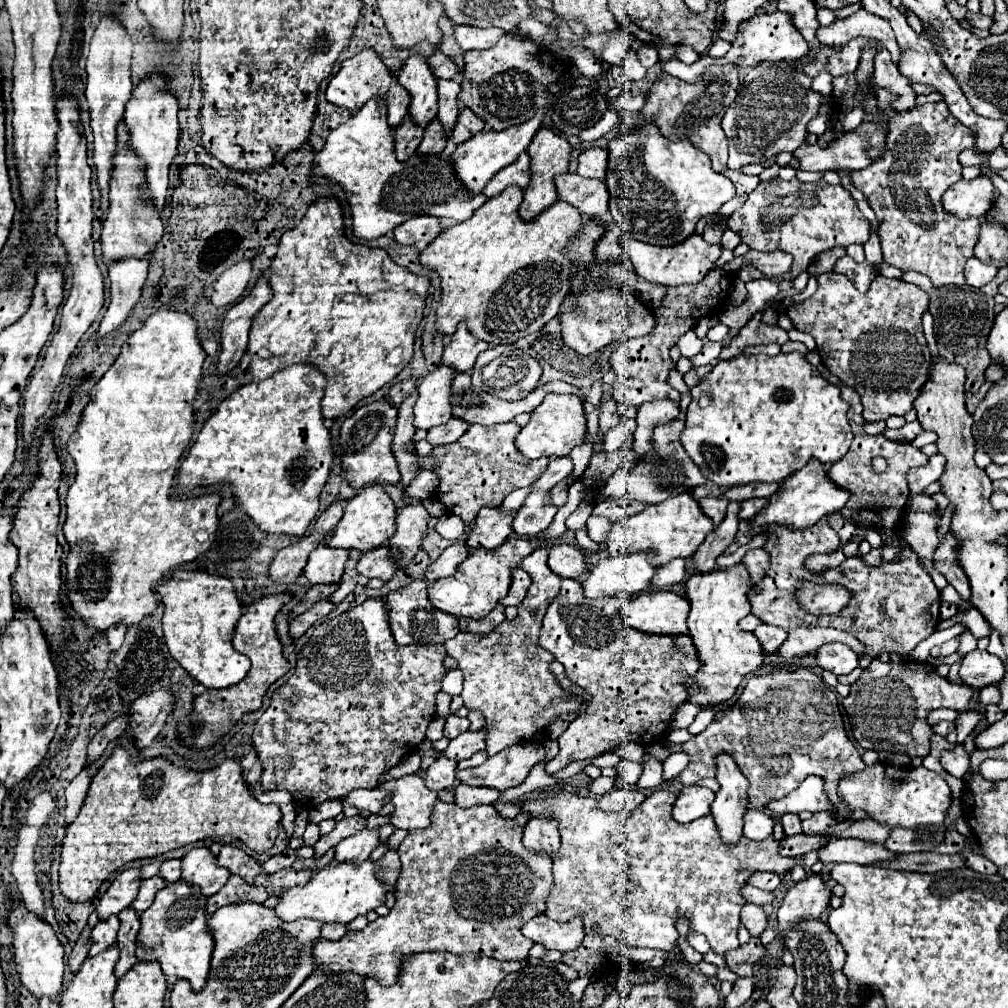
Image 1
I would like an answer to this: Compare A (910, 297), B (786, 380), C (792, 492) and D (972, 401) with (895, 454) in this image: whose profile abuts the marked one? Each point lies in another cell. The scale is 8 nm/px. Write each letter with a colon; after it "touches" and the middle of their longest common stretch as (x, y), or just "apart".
A: touches (859, 397)
B: touches (846, 453)
C: touches (837, 487)
D: apart

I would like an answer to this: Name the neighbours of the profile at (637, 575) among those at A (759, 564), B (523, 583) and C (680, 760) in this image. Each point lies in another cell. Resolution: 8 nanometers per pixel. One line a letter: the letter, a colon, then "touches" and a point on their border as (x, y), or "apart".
A: apart
B: apart
C: apart

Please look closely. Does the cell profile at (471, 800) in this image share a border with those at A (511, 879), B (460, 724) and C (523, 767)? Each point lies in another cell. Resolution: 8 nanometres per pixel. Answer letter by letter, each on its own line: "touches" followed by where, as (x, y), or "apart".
A: touches (473, 806)
B: apart
C: touches (481, 787)

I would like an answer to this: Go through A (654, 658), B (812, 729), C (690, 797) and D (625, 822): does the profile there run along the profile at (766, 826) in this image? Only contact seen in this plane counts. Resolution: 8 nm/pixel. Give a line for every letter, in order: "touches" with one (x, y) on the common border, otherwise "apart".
A: apart
B: touches (756, 809)
C: apart
D: touches (756, 840)

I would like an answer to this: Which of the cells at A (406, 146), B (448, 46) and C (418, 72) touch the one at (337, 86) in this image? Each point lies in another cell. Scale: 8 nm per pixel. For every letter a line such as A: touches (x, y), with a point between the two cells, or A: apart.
A: touches (401, 122)
B: apart
C: touches (407, 91)

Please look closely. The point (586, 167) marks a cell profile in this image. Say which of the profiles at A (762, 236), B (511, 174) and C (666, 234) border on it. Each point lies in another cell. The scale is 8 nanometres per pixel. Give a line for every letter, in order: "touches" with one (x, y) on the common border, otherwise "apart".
A: apart
B: apart
C: touches (607, 164)

